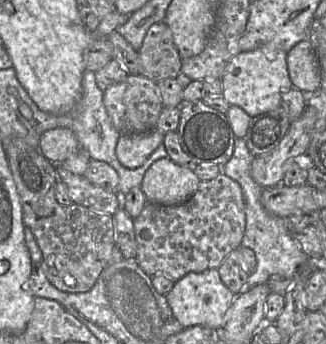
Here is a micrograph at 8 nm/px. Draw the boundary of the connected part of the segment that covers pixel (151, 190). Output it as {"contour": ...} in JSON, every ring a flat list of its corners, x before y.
{"contour":[[165,157,156,160,148,168,141,189,148,203,175,206,190,199,199,183,200,180,192,170]]}

